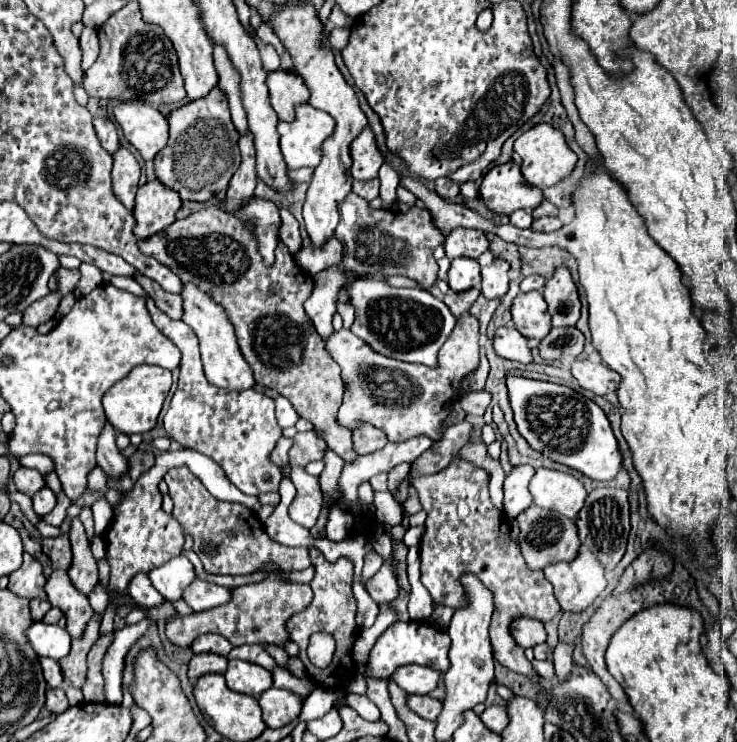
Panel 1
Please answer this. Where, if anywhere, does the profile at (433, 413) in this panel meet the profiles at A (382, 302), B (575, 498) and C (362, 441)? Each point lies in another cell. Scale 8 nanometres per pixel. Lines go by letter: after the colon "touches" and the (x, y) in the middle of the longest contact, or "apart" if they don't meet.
A: touches (405, 360)
B: apart
C: touches (376, 428)

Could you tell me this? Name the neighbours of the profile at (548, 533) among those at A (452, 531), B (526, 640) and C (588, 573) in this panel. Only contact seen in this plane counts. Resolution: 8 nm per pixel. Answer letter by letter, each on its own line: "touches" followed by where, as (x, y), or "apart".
A: touches (525, 560)
B: apart
C: touches (565, 561)

